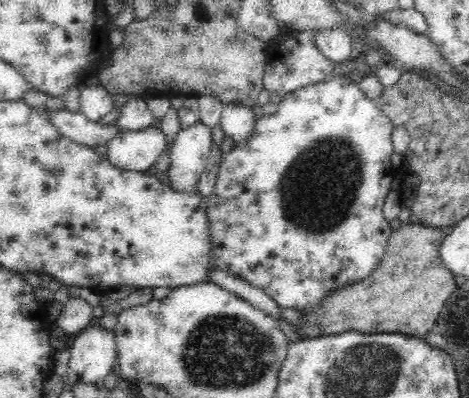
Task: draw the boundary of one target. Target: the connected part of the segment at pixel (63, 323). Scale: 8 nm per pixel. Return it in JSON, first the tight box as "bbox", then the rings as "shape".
{"bbox":[55,297,94,336],"shape":[[[71,297],[63,304],[55,325],[60,328],[62,334],[76,336],[90,326],[94,317],[91,310],[91,304],[86,300]]]}

